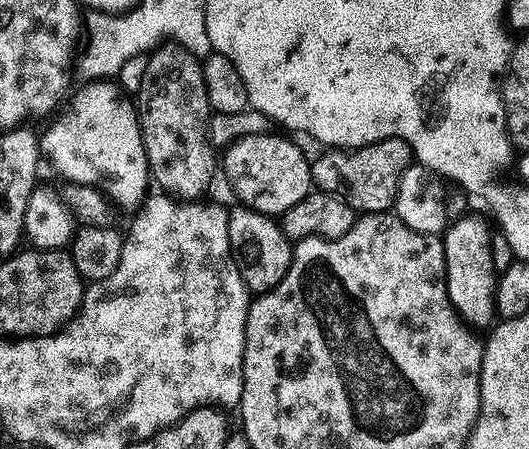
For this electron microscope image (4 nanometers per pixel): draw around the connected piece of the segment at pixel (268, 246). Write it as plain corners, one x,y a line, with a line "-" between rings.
245,206
231,207
228,236
230,249
234,251
234,260
240,270
240,278
244,278
246,289
251,294
270,292
288,274
290,263
294,257
294,249
290,237
282,232
281,223
273,216
265,216
255,208

